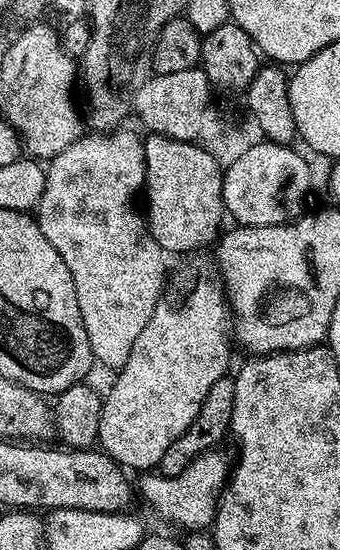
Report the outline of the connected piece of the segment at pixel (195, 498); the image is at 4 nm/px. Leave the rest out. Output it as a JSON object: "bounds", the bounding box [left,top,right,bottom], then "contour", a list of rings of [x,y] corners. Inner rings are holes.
{"bounds":[139,449,231,531],"contour":[[[221,449],[204,451],[183,473],[179,473],[173,479],[166,479],[157,473],[145,473],[140,476],[139,495],[153,506],[157,515],[162,515],[169,523],[182,527],[185,531],[201,531],[212,528],[213,519],[217,516],[217,504],[222,495],[231,474],[231,459],[221,452]]]}

